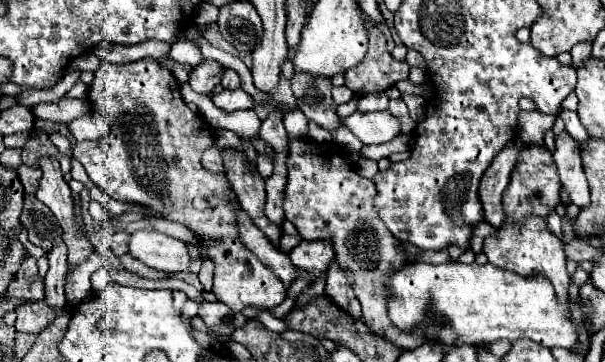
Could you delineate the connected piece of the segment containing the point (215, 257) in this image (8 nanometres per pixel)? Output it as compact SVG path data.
M150 57L126 65L114 65L104 61L100 69L94 73L88 99L90 103L94 103L94 111L98 111L110 125L110 131L104 139L76 143L72 151L72 157L82 163L88 177L112 199L146 205L162 213L166 219L182 223L194 233L198 233L200 253L210 255L210 259L216 265L212 293L218 301L226 303L234 313L240 313L244 307L272 309L280 305L286 299L286 285L272 271L268 271L268 267L264 267L254 253L250 253L240 243L238 229L232 225L236 223L236 213L234 207L228 203L228 197L234 195L228 177L224 173L212 175L200 165L202 151L214 143L214 135L210 125L200 115L194 115L182 101L180 83L172 75L172 71Z

